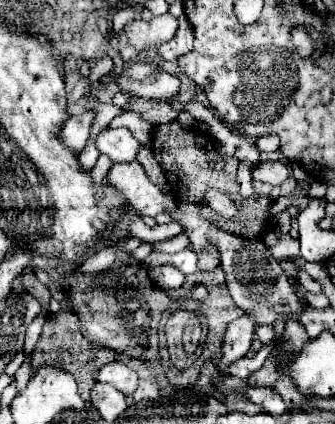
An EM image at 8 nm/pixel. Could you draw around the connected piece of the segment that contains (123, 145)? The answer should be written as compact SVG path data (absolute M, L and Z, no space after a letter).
M106 127L100 131L96 139L96 147L100 153L108 155L114 163L120 163L120 161L134 161L140 143L126 127L118 127L118 129Z

